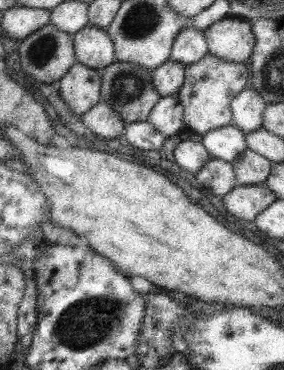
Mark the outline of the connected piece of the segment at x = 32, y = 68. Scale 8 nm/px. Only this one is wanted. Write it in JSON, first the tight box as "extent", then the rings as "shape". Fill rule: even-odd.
{"extent":[18,23,75,84],"shape":[[[50,23],[27,35],[18,45],[22,71],[40,84],[58,81],[75,62],[71,36]]]}

